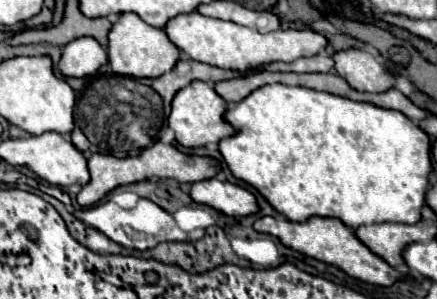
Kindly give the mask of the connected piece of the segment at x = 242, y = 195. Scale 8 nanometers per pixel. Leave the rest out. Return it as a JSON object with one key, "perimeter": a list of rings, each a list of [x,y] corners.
{"perimeter":[[[218,179],[198,181],[192,185],[190,197],[200,205],[208,205],[230,217],[246,217],[260,211],[256,197],[248,189],[228,181]]]}

